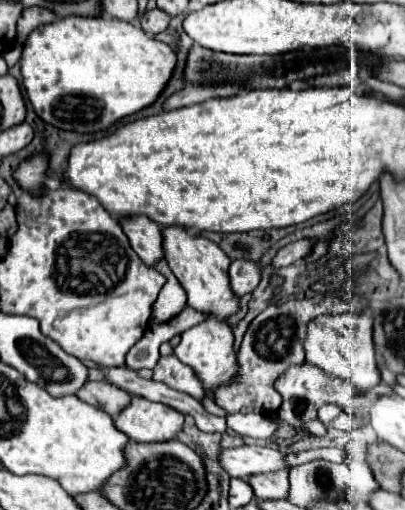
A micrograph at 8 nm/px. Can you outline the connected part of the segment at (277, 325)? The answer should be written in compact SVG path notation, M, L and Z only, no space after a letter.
M328 294L323 295L320 302L304 298L304 300L290 300L282 306L270 304L248 326L242 346L238 350L240 376L232 380L228 386L222 386L216 390L216 404L222 406L226 412L242 412L242 414L276 412L282 406L282 396L278 396L278 392L274 390L274 380L278 380L278 376L282 376L282 372L286 372L290 364L306 362L304 340L306 340L306 328L310 320L324 314L360 313L367 304L366 299L359 298L348 303L337 296Z

